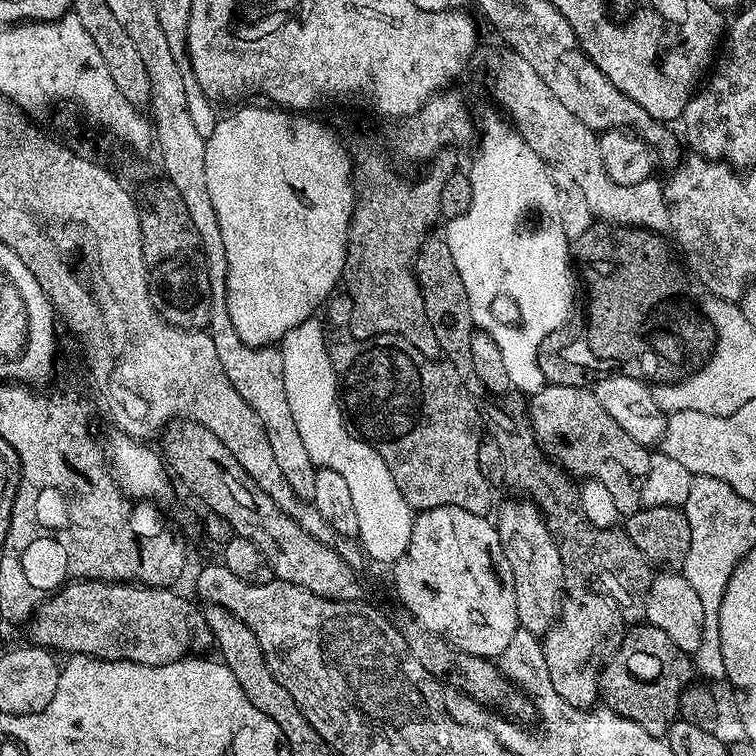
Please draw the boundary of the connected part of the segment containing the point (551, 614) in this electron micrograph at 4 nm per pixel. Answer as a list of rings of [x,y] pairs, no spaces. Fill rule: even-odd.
[[[524,504],[502,505],[500,520],[495,521],[495,526],[506,554],[506,562],[510,562],[510,570],[514,574],[516,623],[523,631],[540,638],[552,629],[560,615],[560,591],[566,583],[566,575],[558,546],[548,532],[543,512],[536,506],[529,507]]]

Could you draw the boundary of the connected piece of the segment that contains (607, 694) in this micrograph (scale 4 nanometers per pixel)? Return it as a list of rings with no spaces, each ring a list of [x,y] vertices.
[[[641,622],[629,627],[624,633],[623,642],[605,660],[603,668],[600,669],[600,696],[603,707],[622,714],[622,718],[630,718],[630,722],[638,722],[642,730],[663,737],[673,720],[677,719],[682,690],[688,687],[693,679],[692,664],[688,660],[691,660],[689,653],[674,646],[674,642],[670,642],[670,634],[658,630],[653,624]]]

